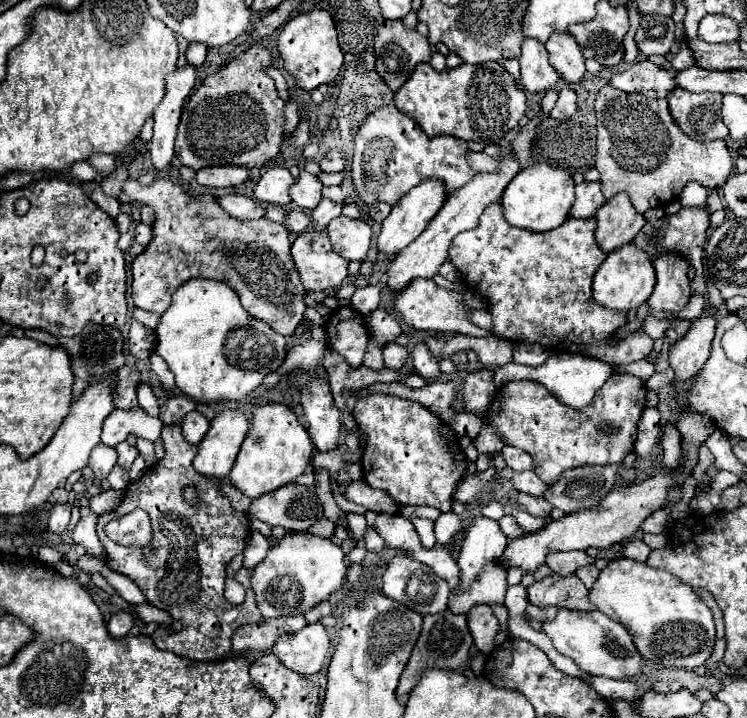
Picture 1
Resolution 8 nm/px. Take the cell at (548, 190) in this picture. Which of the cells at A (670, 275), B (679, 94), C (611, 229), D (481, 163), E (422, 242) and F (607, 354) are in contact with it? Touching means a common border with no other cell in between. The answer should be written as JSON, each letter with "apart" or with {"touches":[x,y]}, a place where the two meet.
{"A":"apart","B":"apart","C":"apart","D":"apart","E":{"touches":[508,184]},"F":{"touches":[526,228]}}

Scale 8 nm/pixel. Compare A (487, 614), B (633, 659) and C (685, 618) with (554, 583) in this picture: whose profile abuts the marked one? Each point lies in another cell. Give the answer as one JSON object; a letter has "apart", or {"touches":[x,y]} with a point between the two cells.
{"A":"apart","B":{"touches":[576,609]},"C":{"touches":[590,600]}}

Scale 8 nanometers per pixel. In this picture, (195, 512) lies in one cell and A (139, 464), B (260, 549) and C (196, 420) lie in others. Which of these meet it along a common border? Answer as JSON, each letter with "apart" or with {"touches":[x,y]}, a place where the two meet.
{"A":{"touches":[140,476]},"B":{"touches":[247,541]},"C":{"touches":[184,438]}}

